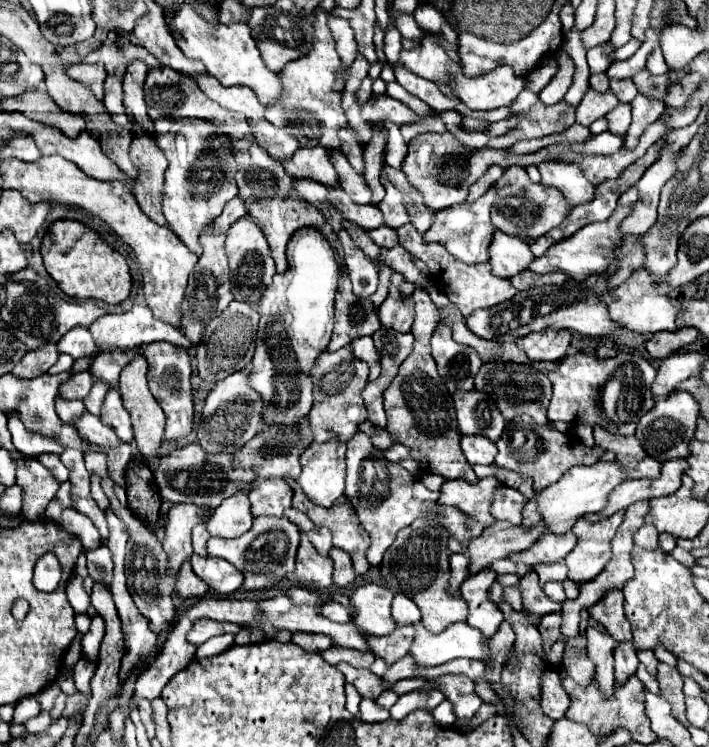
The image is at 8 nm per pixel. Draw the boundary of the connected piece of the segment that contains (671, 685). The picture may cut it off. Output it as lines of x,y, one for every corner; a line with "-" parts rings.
664,662
658,664
658,674
656,680
660,682
660,692
668,698
672,704
672,714
684,724
690,726
686,718
686,706
684,706
684,694
682,694
682,676
674,666
668,666

